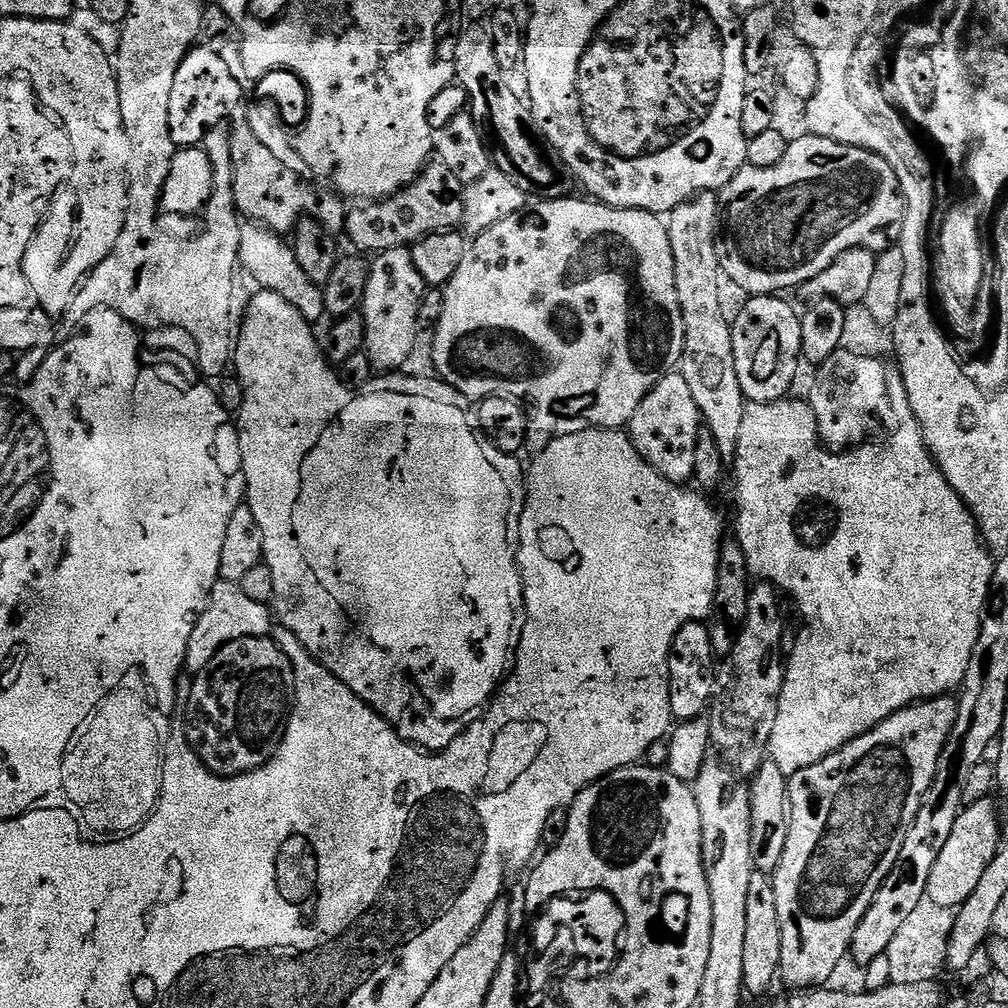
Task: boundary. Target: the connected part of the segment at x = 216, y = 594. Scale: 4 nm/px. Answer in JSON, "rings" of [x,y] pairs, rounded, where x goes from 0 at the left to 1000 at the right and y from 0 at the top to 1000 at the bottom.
{"rings":[[[217,575],[210,582],[209,589],[203,599],[202,606],[193,619],[192,628],[188,631],[184,643],[184,666],[193,671],[204,663],[216,645],[234,634],[244,632],[265,632],[272,622],[272,611],[269,604],[260,598],[245,593],[237,578]]]}

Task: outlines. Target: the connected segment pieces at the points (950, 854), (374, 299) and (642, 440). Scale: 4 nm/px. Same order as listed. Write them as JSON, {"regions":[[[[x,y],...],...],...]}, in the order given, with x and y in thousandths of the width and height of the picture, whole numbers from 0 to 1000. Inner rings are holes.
{"regions":[[[[979,792],[959,799],[950,815],[946,815],[946,824],[942,826],[938,839],[935,839],[935,847],[931,847],[931,855],[927,855],[927,863],[923,863],[920,891],[928,898],[939,903],[952,902],[958,891],[966,887],[978,859],[982,859],[994,828],[992,810],[983,796]]],[[[405,246],[383,248],[372,255],[366,268],[360,298],[364,305],[365,322],[368,322],[362,329],[361,337],[366,358],[381,357],[381,361],[385,361],[385,357],[393,357],[393,361],[397,361],[405,353],[411,339],[410,314],[413,313],[417,292],[417,273]]],[[[668,371],[655,376],[645,391],[637,395],[633,407],[629,407],[621,422],[621,429],[633,450],[652,470],[661,473],[666,480],[678,481],[687,476],[688,446],[695,424],[695,409],[681,381],[681,375]]]]}

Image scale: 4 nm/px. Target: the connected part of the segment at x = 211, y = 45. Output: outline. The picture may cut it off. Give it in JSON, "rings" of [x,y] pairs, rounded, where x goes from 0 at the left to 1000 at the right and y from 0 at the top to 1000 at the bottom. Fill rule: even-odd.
{"rings":[[[203,2],[198,7],[198,19],[193,36],[184,48],[186,54],[178,63],[167,103],[169,135],[178,148],[196,144],[218,125],[222,119],[233,118],[235,110],[241,110],[242,89],[234,79],[227,62],[219,54],[236,56],[243,50],[242,31],[233,17],[213,2]]]}

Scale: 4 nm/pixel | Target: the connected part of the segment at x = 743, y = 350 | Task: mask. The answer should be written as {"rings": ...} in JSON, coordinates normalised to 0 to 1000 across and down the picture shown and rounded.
{"rings":[[[773,293],[747,294],[743,302],[725,318],[726,354],[732,379],[739,398],[747,401],[764,401],[767,394],[780,393],[788,379],[789,369],[796,363],[795,314]]]}

